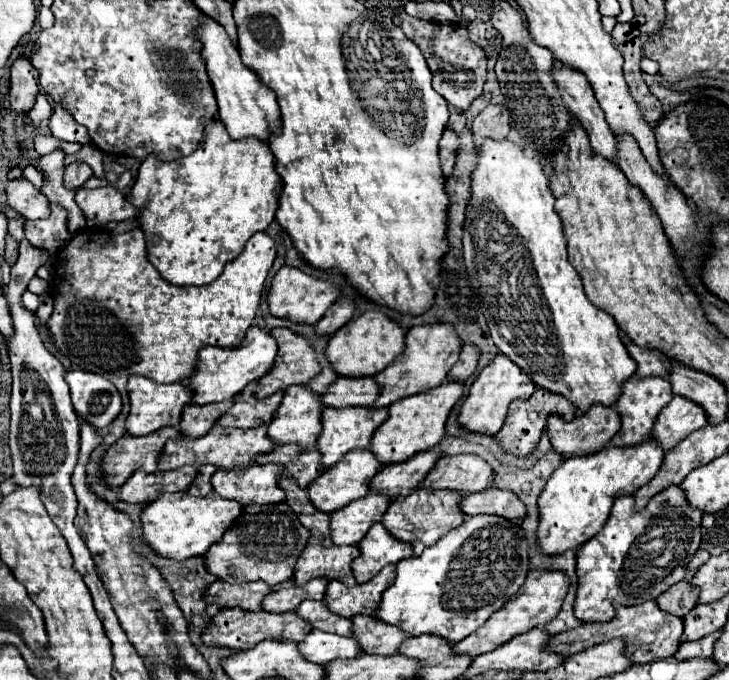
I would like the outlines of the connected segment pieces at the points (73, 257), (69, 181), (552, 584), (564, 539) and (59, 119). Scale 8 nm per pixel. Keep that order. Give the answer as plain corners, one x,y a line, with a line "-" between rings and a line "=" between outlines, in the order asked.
141,227
123,235
85,229
58,252
55,263
55,309
47,323
55,347
85,371
99,375
143,375
157,383
179,383
193,375
199,349
205,345
235,347
243,341
261,303
267,273
275,261
275,241
267,233
255,233
243,253
225,265
223,273
203,287
175,287
147,259
=
73,161
65,169
65,185
67,185
67,189
79,189
91,175
93,175
93,171
87,163
=
553,569
529,571
529,575
521,587
521,593
517,597
513,597
513,601
507,601
497,613
493,613
493,617
489,617
489,621
485,621
485,625
481,625
481,629
477,629
477,633
471,633
469,637
465,637
457,645
453,645
455,653
483,655
483,653
489,653
489,651
497,649
499,645
507,643
515,635
521,635
533,627
547,625
549,621
553,621
557,617
561,603
569,591
569,585
571,585
569,577
565,577
565,573
561,573
561,571
553,571
=
649,437
633,447
607,447
601,453
565,459
549,477
539,495
539,547
543,553
563,553
577,549
603,529
613,501
621,493
635,493
655,477
663,465
665,451
657,439
=
61,105
53,107
53,117
49,121
51,133
61,139
61,141
77,141
77,143
89,143
89,135
87,129
83,125
77,125
77,121
73,121
71,113
67,109
63,109

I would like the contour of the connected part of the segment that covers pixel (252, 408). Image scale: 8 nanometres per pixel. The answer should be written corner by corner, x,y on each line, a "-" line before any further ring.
283,391
267,397
265,401
259,401
255,397
239,397
233,407
219,417
219,425
223,427
241,427
241,429
251,429
255,425
261,425
261,421
271,421
275,415
279,403
283,399

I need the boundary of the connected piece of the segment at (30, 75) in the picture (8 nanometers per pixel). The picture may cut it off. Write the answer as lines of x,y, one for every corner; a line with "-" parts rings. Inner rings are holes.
19,57
11,65
11,93
9,93
11,109
19,117
27,115
31,111
31,107
35,105
37,93
39,93
37,73
27,57

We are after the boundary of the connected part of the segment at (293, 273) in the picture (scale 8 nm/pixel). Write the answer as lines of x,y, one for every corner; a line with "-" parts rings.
283,265
279,269
279,273
273,277
273,283
271,283
271,289
267,295
267,303
269,303
269,311
275,317
287,317
295,323
313,323
315,325
337,297
339,297
339,285
333,283
331,279
317,279
315,275
309,275
301,269

